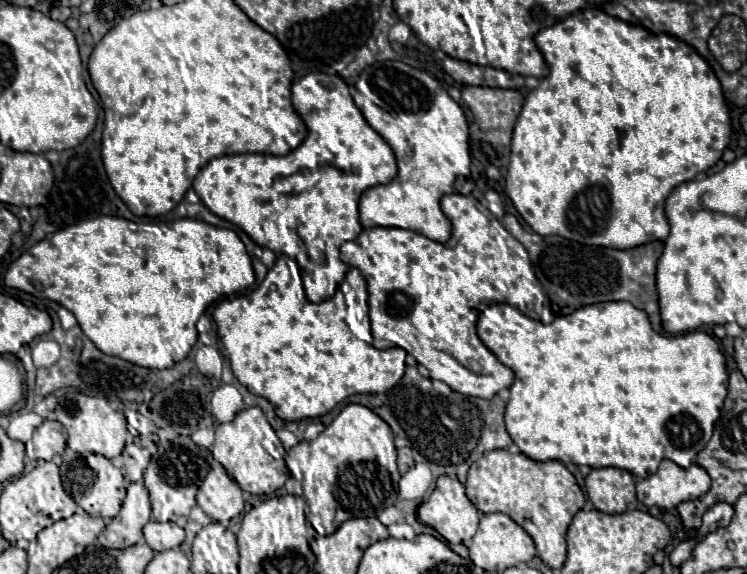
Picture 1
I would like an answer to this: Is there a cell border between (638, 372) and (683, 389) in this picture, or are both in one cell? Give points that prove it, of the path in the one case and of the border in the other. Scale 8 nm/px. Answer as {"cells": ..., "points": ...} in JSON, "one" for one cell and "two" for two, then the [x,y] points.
{"cells":"one","points":[[661,383]]}

